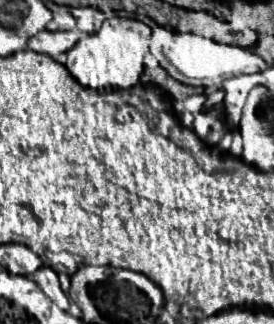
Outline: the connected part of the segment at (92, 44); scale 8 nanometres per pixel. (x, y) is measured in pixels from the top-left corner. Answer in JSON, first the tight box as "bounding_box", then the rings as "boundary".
{"bounding_box":[64,17,150,89],"boundary":[[[122,17],[106,19],[96,33],[80,37],[78,43],[66,51],[64,67],[70,71],[70,79],[74,79],[74,83],[86,87],[116,89],[118,85],[138,85],[144,69],[142,57],[148,49],[148,39],[150,27],[140,21]]]}

